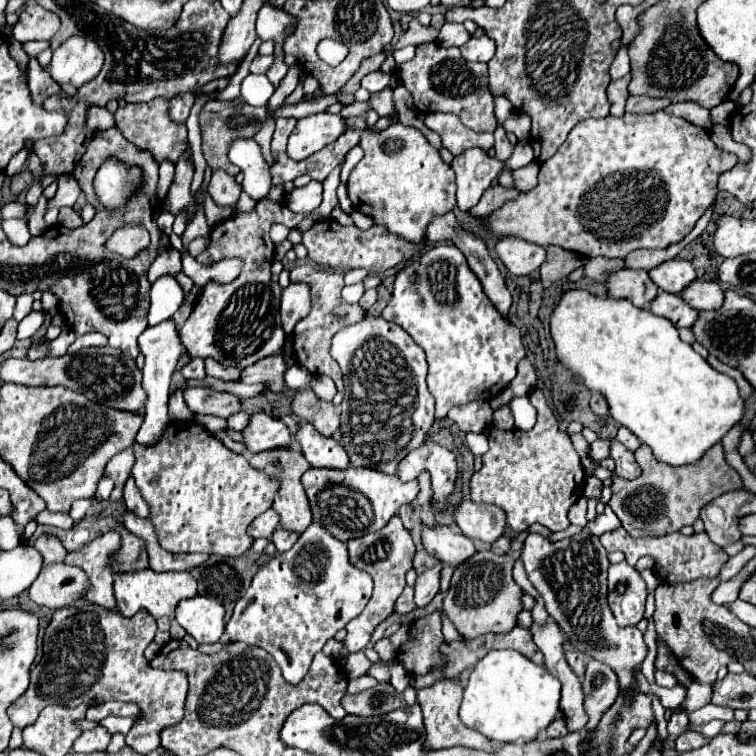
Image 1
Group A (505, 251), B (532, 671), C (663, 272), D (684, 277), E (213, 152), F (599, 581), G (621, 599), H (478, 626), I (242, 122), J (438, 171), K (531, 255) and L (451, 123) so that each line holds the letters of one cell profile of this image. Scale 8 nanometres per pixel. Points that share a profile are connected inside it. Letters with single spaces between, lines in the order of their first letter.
A K
B
C D
E I
F
G
H
J
L

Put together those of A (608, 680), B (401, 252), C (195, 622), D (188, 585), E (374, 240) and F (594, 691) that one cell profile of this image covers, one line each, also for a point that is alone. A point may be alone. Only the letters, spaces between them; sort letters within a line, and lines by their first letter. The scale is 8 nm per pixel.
A F
B E
C
D

